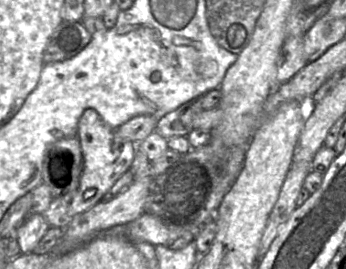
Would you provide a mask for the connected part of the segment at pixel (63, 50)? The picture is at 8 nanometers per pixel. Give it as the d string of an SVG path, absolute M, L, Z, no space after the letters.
M63 20L48 40L43 53L43 64L74 57L90 42L91 37L81 21Z

